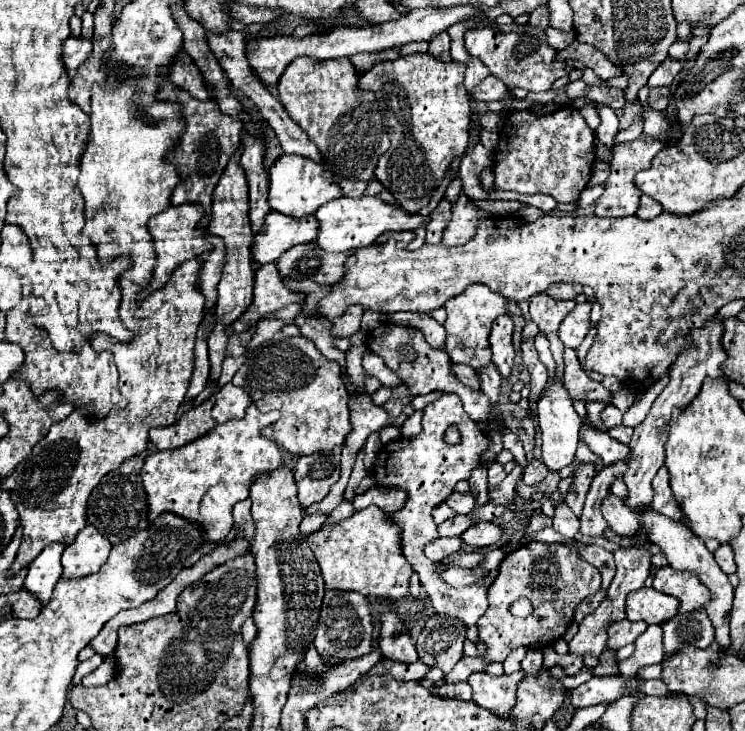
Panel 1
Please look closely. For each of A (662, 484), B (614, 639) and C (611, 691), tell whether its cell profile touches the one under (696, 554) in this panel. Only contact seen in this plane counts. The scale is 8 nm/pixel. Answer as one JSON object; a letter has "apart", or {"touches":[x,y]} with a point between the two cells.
{"A":{"touches":[667,517]},"B":"apart","C":"apart"}

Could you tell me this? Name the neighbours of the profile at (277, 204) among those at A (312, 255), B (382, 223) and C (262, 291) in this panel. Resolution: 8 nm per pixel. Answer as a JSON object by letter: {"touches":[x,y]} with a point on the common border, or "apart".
{"A":"apart","B":{"touches":[327,202]},"C":"apart"}

